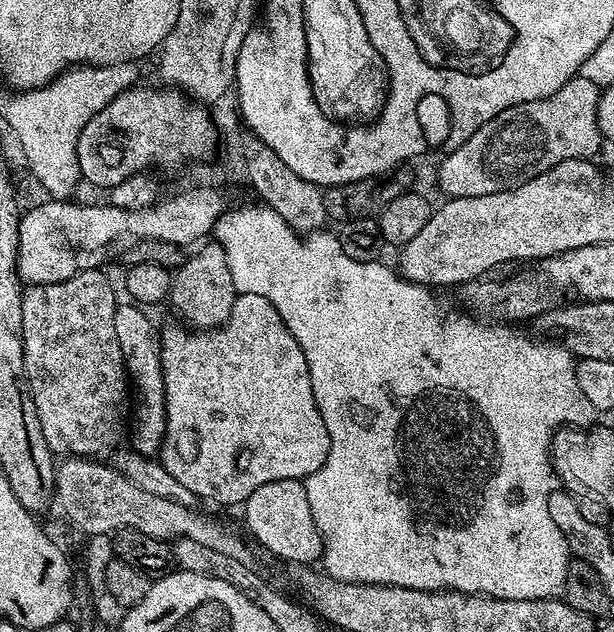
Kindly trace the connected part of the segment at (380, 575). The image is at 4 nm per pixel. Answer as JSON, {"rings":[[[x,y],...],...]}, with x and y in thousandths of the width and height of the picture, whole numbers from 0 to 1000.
{"rings":[[[425,326],[365,334],[347,369],[373,408],[373,429],[379,434],[384,464],[425,465],[438,472],[451,497],[458,497],[464,516],[471,516],[471,528],[484,535],[484,547],[490,547],[503,579],[510,630],[516,630],[516,649],[523,661],[529,661],[539,695],[529,737],[497,761],[503,807],[510,813],[510,826],[516,826],[520,843],[526,847],[524,903],[544,918],[577,924],[638,924],[642,930],[694,937],[733,934],[759,937],[762,943],[808,943],[818,949],[896,949],[909,945],[923,913],[927,856],[917,847],[907,816],[897,812],[901,717],[891,709],[891,690],[897,690],[897,677],[904,677],[910,665],[923,665],[935,674],[940,661],[967,666],[972,658],[966,636],[946,623],[946,611],[940,608],[938,565],[902,536],[857,532],[844,525],[844,517],[777,506],[754,491],[726,494],[720,478],[708,470],[713,467],[694,449],[674,449],[671,443],[651,437],[642,422],[629,424],[617,411],[575,415],[575,408],[555,396],[550,372],[533,366],[505,369],[495,378],[445,331]]]}

